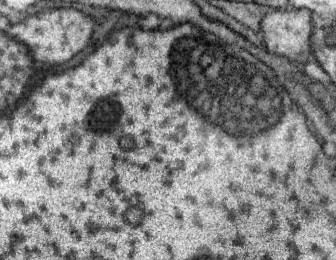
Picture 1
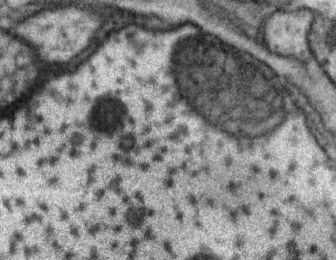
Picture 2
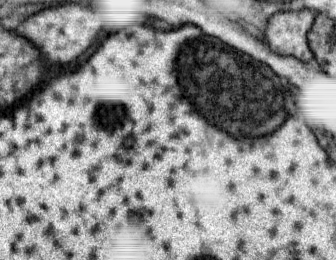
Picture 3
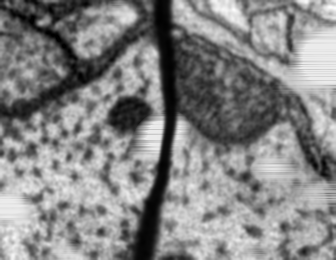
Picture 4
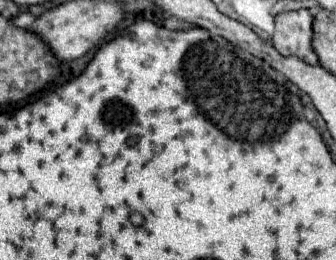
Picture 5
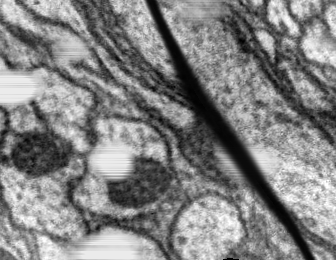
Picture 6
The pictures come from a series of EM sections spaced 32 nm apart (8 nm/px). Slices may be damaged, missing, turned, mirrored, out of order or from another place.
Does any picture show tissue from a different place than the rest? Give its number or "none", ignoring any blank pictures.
6

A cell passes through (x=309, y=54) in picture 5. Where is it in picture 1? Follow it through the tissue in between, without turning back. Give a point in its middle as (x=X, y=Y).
(x=287, y=33)

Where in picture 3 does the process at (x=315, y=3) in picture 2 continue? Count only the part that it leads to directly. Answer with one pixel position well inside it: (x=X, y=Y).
(x=335, y=0)

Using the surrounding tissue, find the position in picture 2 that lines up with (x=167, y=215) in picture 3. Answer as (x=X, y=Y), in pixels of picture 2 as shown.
(x=167, y=215)

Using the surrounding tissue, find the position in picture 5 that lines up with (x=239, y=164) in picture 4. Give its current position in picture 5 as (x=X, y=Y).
(x=266, y=165)

